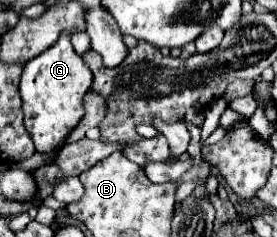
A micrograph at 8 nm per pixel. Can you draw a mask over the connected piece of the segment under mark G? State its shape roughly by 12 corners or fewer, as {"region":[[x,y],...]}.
{"region":[[70,37],[24,67],[24,125],[52,163],[92,71]]}

